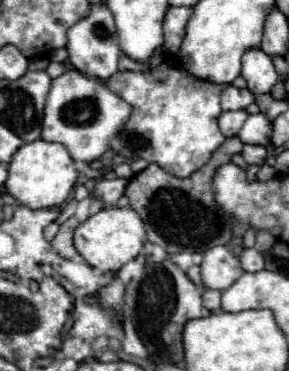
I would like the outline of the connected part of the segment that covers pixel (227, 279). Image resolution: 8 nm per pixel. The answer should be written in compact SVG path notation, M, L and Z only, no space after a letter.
M215 246L203 254L201 274L207 288L227 290L241 274L241 260L227 246Z

